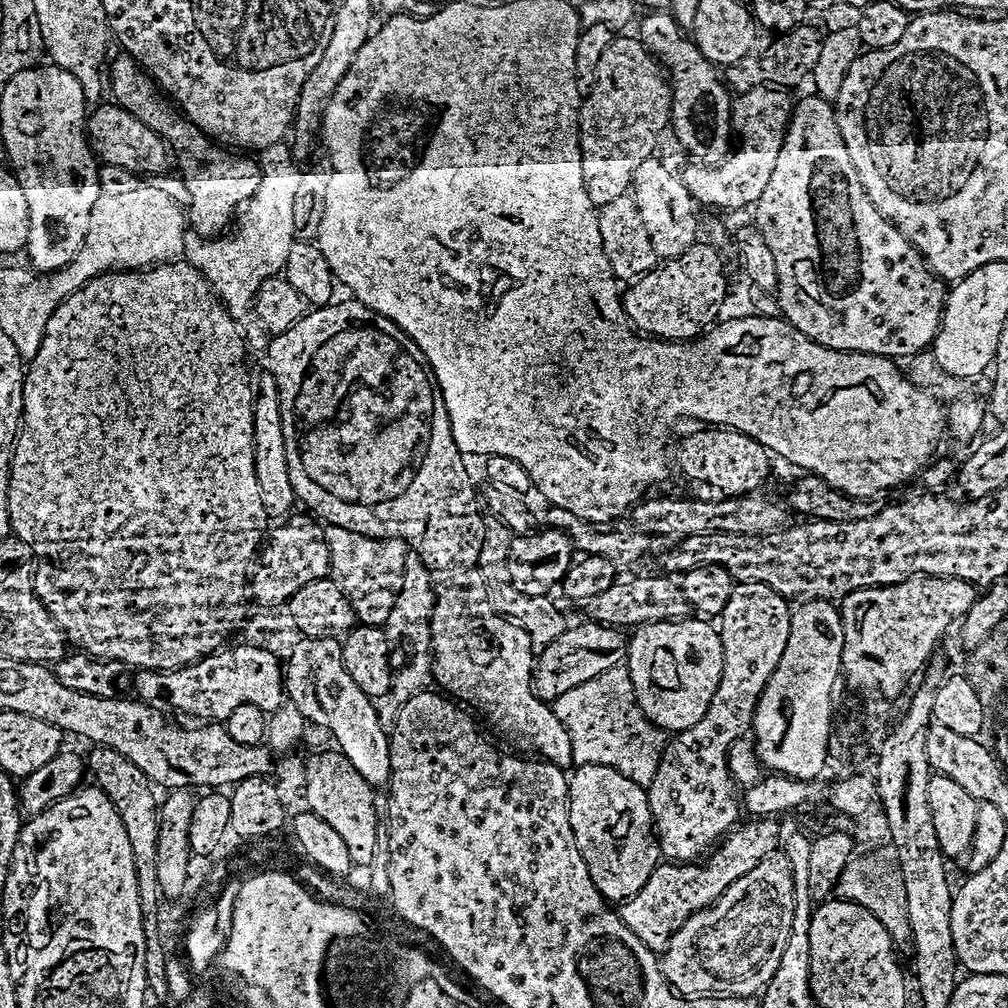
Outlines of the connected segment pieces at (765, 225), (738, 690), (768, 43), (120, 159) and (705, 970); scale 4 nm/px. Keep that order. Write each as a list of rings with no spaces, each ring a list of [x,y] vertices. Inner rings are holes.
[[[810,94],[804,101],[795,105],[788,121],[788,130],[784,133],[784,141],[780,143],[778,162],[774,164],[774,174],[770,174],[770,182],[766,182],[766,190],[762,190],[762,198],[754,206],[754,223],[760,229],[762,238],[766,238],[766,246],[770,246],[774,254],[774,266],[778,266],[778,282],[774,293],[780,299],[779,315],[787,320],[804,336],[817,340],[822,346],[842,350],[843,352],[869,352],[885,358],[901,358],[912,356],[929,347],[936,332],[940,328],[940,316],[944,313],[945,281],[928,269],[928,264],[920,257],[920,252],[911,244],[885,216],[877,210],[874,202],[866,194],[862,182],[858,178],[858,170],[854,170],[854,162],[850,162],[850,150],[846,150],[846,142],[838,130],[835,107],[817,94]]]
[[[737,583],[732,589],[724,611],[718,617],[718,631],[722,642],[722,674],[714,690],[714,698],[706,714],[694,726],[675,733],[665,743],[654,778],[646,786],[648,805],[660,855],[668,862],[696,862],[708,855],[733,828],[742,816],[742,800],[728,769],[728,751],[732,743],[752,726],[752,715],[760,701],[762,690],[774,674],[778,662],[789,651],[788,635],[792,632],[792,612],[785,600],[770,586],[755,583]]]
[[[801,22],[788,32],[769,35],[769,40],[757,39],[756,44],[738,62],[727,65],[726,83],[729,89],[737,93],[751,88],[775,86],[781,90],[792,90],[795,84],[800,84],[811,77],[822,51],[824,36],[819,27],[811,28],[808,22]]]
[[[100,102],[96,108],[87,113],[86,131],[88,133],[88,145],[97,161],[113,164],[114,166],[126,166],[126,170],[147,174],[147,172],[164,172],[170,168],[170,149],[164,139],[150,126],[138,122],[115,102]]]
[[[782,854],[762,858],[712,905],[682,922],[659,957],[660,973],[681,996],[755,997],[778,970],[795,901],[788,859]]]

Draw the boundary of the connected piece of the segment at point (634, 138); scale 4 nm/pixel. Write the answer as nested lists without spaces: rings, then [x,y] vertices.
[[[613,38],[610,46],[606,46],[602,59],[598,61],[594,86],[583,97],[578,113],[580,179],[586,186],[589,205],[599,206],[606,202],[614,202],[614,198],[629,195],[638,166],[653,159],[655,152],[652,151],[655,150],[660,135],[669,127],[671,115],[672,89],[669,77],[660,61],[644,49],[639,39]]]

